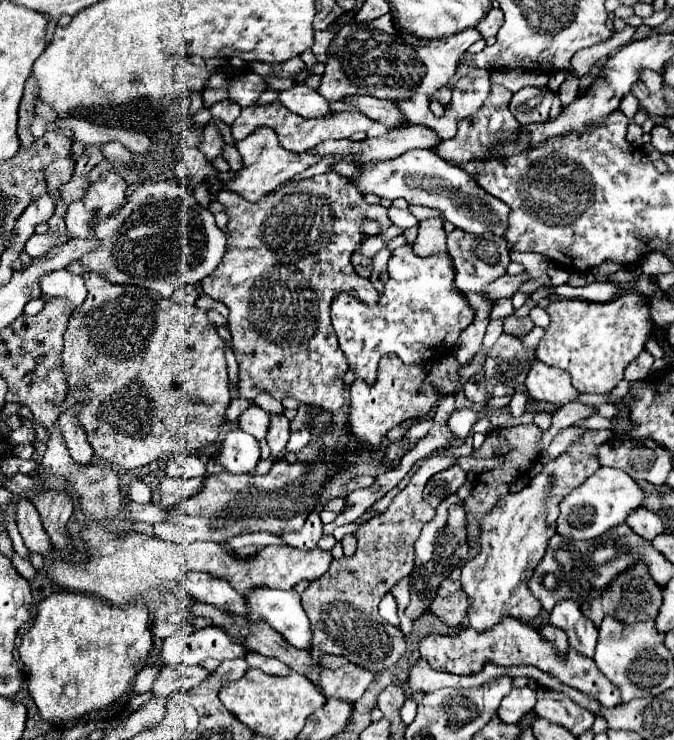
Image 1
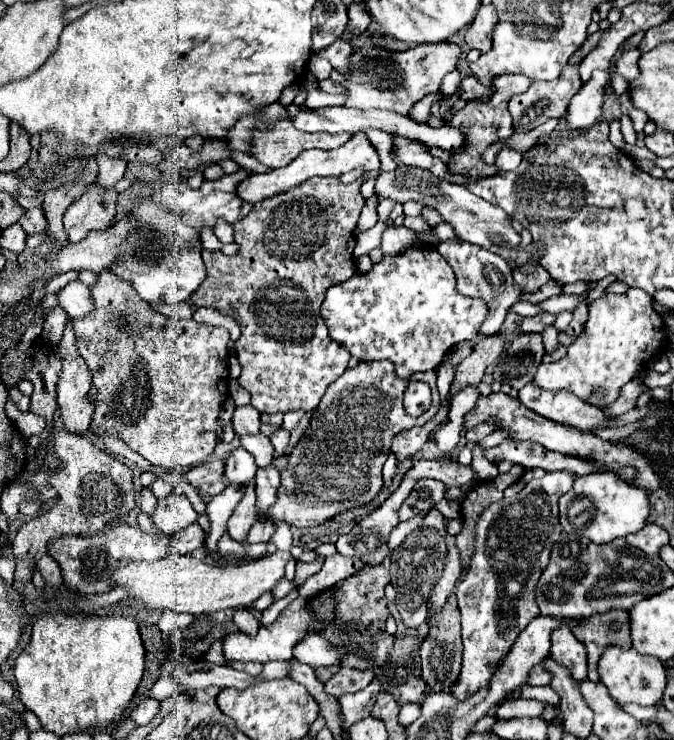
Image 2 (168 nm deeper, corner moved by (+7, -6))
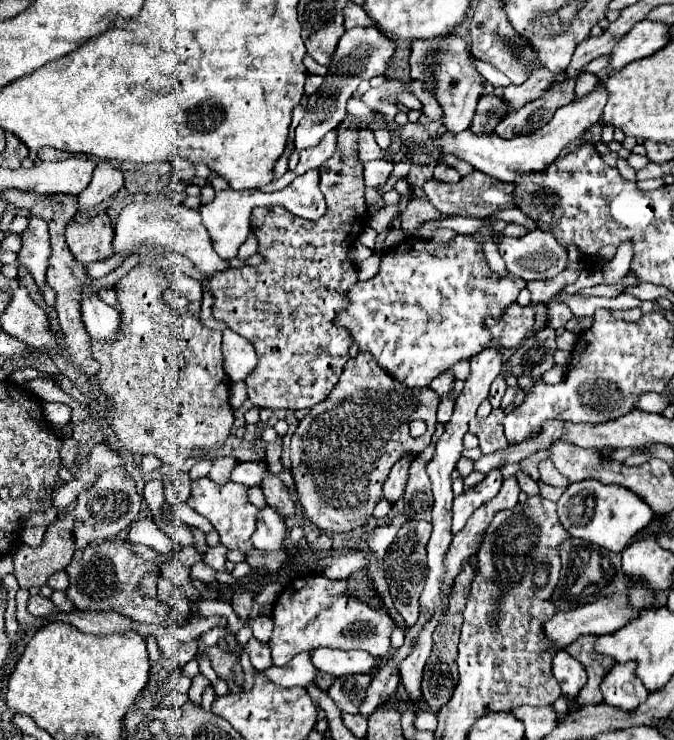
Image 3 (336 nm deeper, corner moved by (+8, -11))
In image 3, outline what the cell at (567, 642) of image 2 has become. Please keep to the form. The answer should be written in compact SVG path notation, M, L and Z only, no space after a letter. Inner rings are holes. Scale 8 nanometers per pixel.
M559 649L553 659L553 675L567 697L575 697L587 683L585 667L581 667L581 663L577 663L565 649Z

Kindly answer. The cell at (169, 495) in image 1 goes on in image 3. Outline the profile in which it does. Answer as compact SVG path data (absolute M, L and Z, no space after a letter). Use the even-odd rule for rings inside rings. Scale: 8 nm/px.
M219 457L219 459L215 459L209 477L211 477L217 485L227 483L227 481L229 481L229 475L231 475L231 471L233 471L233 467L237 465L237 461L239 461L239 459L235 459L235 457Z

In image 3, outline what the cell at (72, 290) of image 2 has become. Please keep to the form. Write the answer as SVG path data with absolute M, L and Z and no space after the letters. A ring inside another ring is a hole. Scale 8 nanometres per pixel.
M91 297L83 301L81 317L91 339L97 339L97 341L119 339L121 335L119 311L103 303L99 297Z

